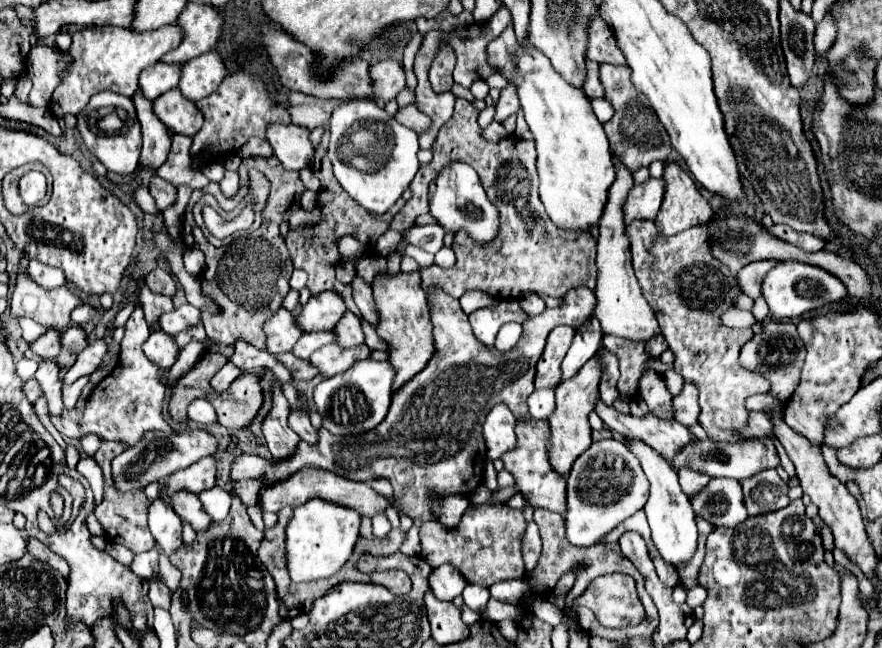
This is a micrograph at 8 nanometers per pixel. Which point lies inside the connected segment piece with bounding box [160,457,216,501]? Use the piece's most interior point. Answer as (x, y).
(202, 475)

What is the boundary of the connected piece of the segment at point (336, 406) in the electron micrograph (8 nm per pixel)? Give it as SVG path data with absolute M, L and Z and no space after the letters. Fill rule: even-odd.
M364 359L352 365L348 371L324 379L314 389L316 411L322 415L322 427L332 435L362 435L364 431L372 431L386 417L390 399L392 399L392 379L394 369L388 361Z

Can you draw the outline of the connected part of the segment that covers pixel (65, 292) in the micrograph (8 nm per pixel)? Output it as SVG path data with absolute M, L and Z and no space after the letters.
M22 255L16 289L10 299L10 315L16 319L30 317L44 329L56 329L56 331L68 329L70 313L76 305L80 305L80 299L66 287L48 291L36 285L26 275L26 265L29 261L28 255Z

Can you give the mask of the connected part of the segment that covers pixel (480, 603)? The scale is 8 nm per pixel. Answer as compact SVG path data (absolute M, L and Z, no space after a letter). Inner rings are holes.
M468 583L466 589L462 591L462 597L464 597L464 603L474 609L474 611L482 611L482 607L488 603L490 599L490 593L488 593L488 587L482 587L482 585L472 585Z

